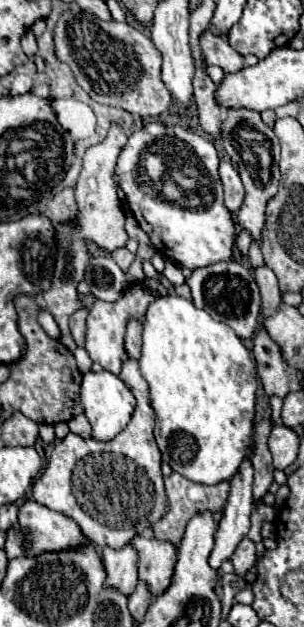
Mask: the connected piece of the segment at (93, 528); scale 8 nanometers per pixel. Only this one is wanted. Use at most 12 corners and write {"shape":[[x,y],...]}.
{"shape":[[149,386],[111,442],[55,442],[33,500],[121,548],[165,516]]}

